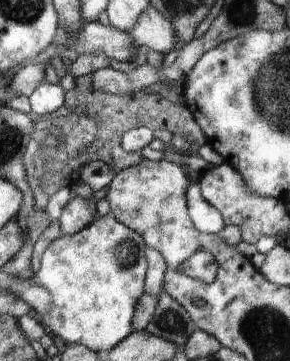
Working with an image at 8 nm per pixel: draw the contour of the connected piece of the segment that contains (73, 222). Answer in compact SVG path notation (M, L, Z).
M77 195L64 206L58 222L62 234L71 235L85 229L96 218L97 206L95 203L90 199Z

